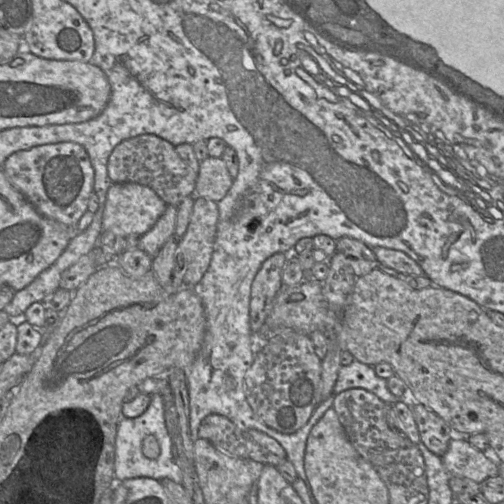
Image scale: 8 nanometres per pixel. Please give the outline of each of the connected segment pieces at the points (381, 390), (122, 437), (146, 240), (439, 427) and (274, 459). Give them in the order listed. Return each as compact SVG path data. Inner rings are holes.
M356 359L350 365L341 365L336 383L340 393L351 388L363 388L375 394L385 403L394 406L398 401L411 400L408 397L397 397L387 387L387 379L377 376L374 367Z
M161 394L151 395L151 403L147 410L136 418L124 418L119 422L115 444L115 483L128 479L146 477L155 480L168 478L182 484L183 473L172 453L172 440L168 433L164 417L164 399ZM153 435L159 442L160 455L157 459L149 459L142 452L142 442Z
M167 205L164 213L154 226L140 236L138 248L154 258L164 244L174 237L177 219L177 206Z
M412 402L412 413L422 443L435 455L442 457L451 441L452 428L426 406Z
M251 429L243 432L248 451L248 458L260 464L278 465L287 460L284 448L269 435Z

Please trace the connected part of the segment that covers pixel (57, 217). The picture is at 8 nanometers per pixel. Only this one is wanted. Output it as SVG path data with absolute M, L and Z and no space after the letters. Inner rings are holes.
M60 142L17 151L5 160L1 169L11 185L46 218L76 227L88 210L93 193L94 169L87 151L78 143Z

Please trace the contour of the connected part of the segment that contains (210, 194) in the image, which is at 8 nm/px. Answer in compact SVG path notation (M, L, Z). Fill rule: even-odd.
M209 156L200 162L195 195L218 202L225 197L232 183L233 178L224 160Z

